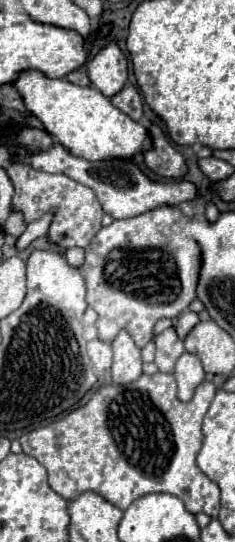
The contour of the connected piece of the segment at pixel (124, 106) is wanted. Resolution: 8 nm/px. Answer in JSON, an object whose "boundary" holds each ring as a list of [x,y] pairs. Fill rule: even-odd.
{"boundary":[[[126,86],[124,90],[120,90],[116,96],[110,98],[112,104],[116,108],[120,108],[124,114],[128,114],[132,120],[140,120],[142,118],[142,100],[140,94],[136,92],[134,86]]]}

